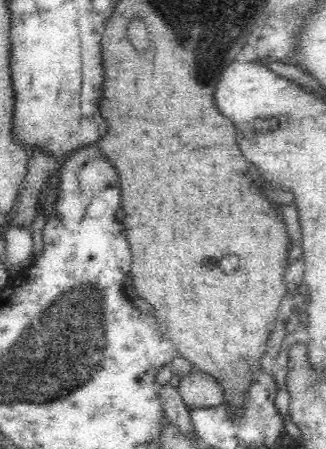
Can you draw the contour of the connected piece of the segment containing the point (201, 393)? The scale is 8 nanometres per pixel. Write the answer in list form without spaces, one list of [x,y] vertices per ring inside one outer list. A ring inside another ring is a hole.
[[[193,370],[184,376],[177,388],[183,399],[185,408],[196,410],[196,408],[213,408],[223,404],[223,391],[212,375]]]

